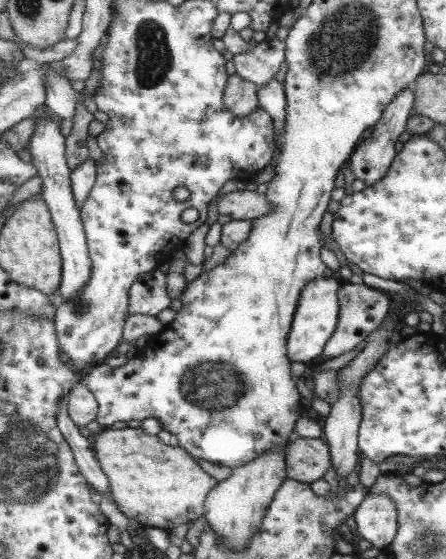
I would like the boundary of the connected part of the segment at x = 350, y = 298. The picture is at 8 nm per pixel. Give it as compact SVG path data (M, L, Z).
M348 282L339 291L339 302L339 325L336 326L331 339L324 345L321 358L318 358L320 363L330 358L336 358L336 356L352 350L359 342L366 340L368 335L378 329L384 318L386 318L388 305L390 304L390 300L388 300L384 292L369 288L363 283L351 284Z

